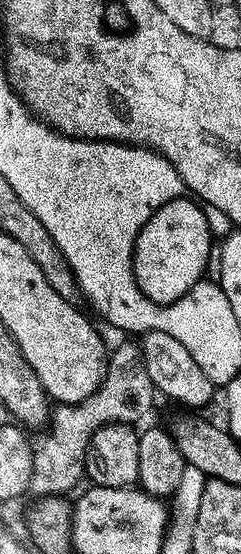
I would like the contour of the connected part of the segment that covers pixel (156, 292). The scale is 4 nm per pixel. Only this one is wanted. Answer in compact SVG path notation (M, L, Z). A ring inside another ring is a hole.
M187 195L174 202L166 202L151 216L150 222L142 226L134 246L134 278L156 304L173 304L186 295L195 284L205 279L204 271L214 256L214 237L208 224L208 213L195 199Z

